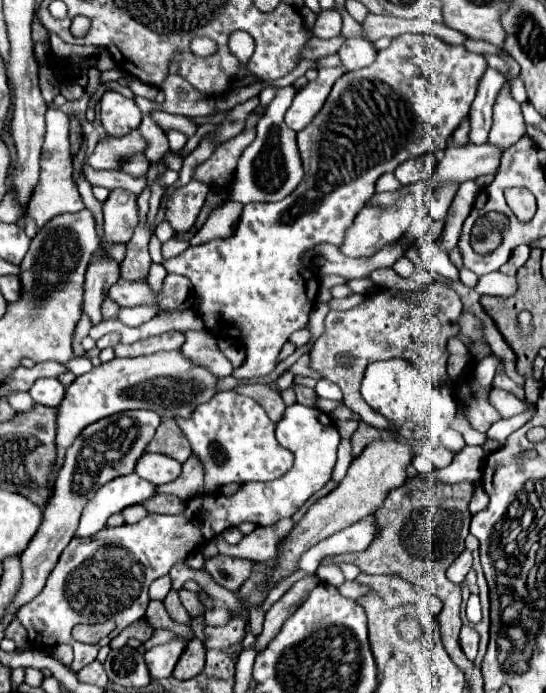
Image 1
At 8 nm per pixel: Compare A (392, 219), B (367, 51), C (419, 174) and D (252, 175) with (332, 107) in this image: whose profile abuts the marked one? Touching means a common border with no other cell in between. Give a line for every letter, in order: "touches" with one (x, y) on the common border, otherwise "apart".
A: touches (352, 224)
B: touches (366, 66)
C: touches (412, 157)
D: touches (282, 198)

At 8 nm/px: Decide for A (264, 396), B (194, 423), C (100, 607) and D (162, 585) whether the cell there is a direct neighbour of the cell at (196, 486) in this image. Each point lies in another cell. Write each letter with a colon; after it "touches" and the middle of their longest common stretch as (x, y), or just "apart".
A: apart
B: touches (203, 469)
C: touches (194, 496)
D: apart

